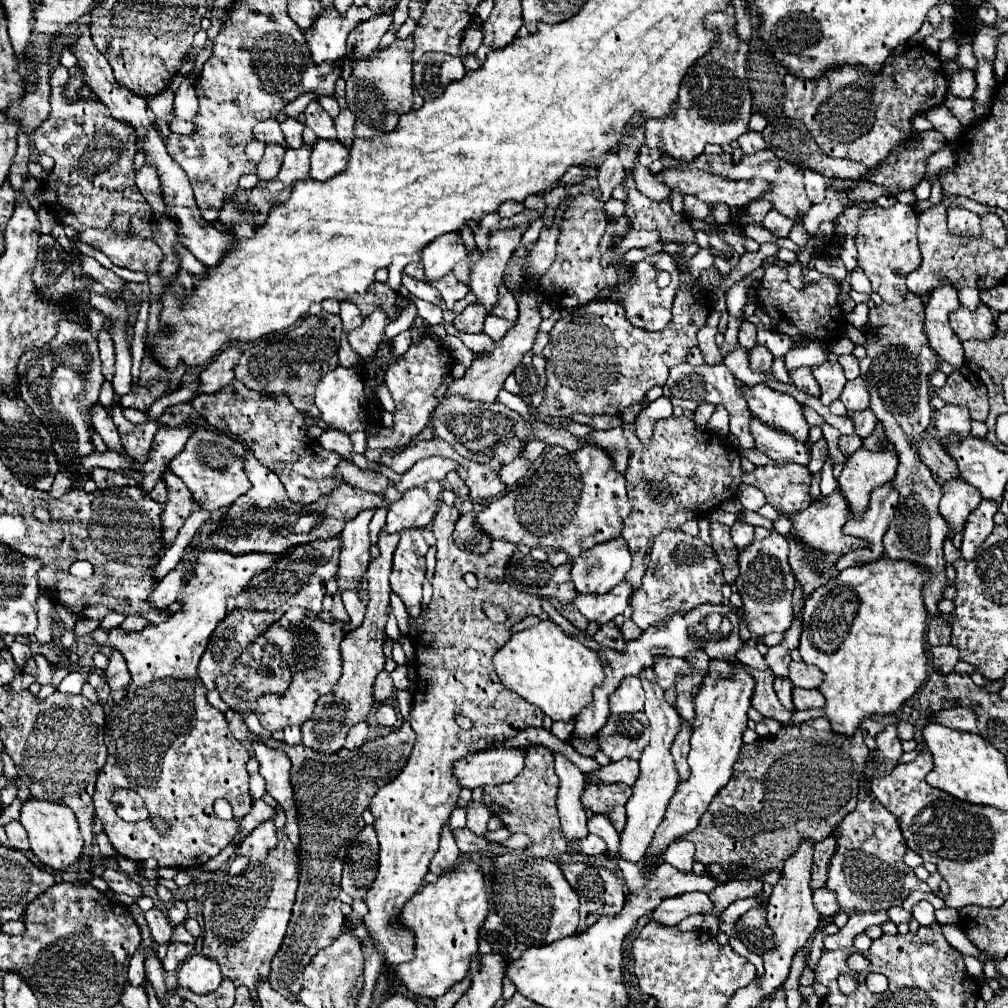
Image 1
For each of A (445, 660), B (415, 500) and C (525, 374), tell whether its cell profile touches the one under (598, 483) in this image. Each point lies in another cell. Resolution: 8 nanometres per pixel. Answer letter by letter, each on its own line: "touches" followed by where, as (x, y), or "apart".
A: touches (504, 539)
B: apart
C: apart

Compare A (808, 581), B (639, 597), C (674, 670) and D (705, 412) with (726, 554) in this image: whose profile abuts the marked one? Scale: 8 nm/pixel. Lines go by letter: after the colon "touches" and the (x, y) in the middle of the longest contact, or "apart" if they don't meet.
A: apart
B: touches (719, 562)
C: apart
D: apart

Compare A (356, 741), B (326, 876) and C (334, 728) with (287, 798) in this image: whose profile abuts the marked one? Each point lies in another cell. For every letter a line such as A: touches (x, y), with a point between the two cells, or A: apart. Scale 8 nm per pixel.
A: apart
B: touches (291, 783)
C: apart

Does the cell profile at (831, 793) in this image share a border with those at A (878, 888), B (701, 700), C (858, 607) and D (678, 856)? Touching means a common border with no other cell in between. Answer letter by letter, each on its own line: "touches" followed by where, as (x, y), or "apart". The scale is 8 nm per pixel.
A: touches (850, 811)
B: touches (716, 793)
C: touches (838, 733)
D: touches (693, 845)

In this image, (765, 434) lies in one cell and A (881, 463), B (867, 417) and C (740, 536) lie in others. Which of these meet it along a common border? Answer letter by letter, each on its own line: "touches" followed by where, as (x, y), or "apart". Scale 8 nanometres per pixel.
A: apart
B: apart
C: apart

